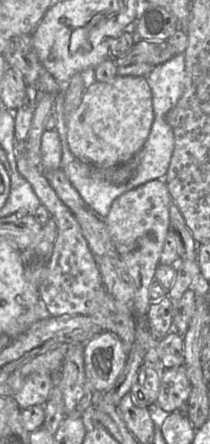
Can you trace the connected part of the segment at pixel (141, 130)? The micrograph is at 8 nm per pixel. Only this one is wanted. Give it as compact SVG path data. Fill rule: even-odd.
M115 76L109 82L94 82L66 124L67 144L83 163L114 168L131 161L142 149L154 120L152 91L143 76Z

